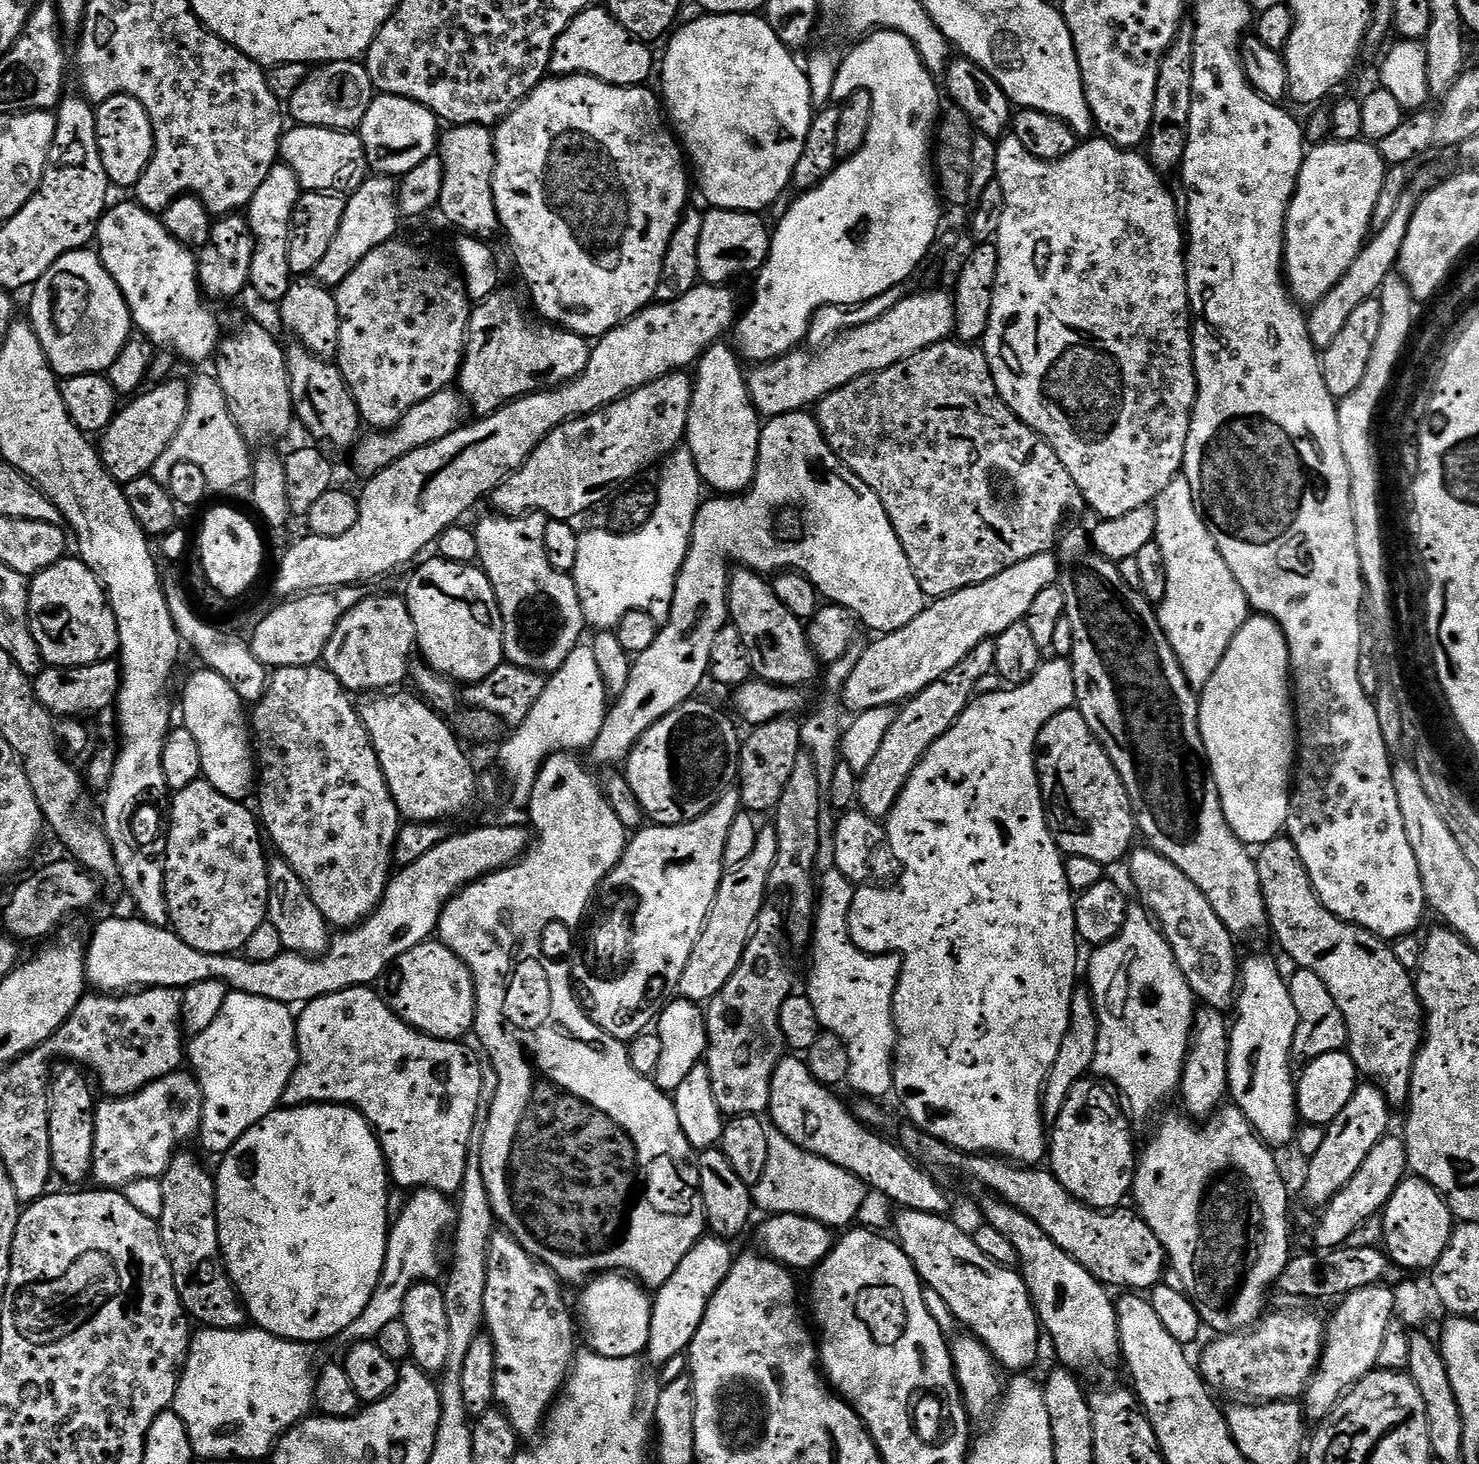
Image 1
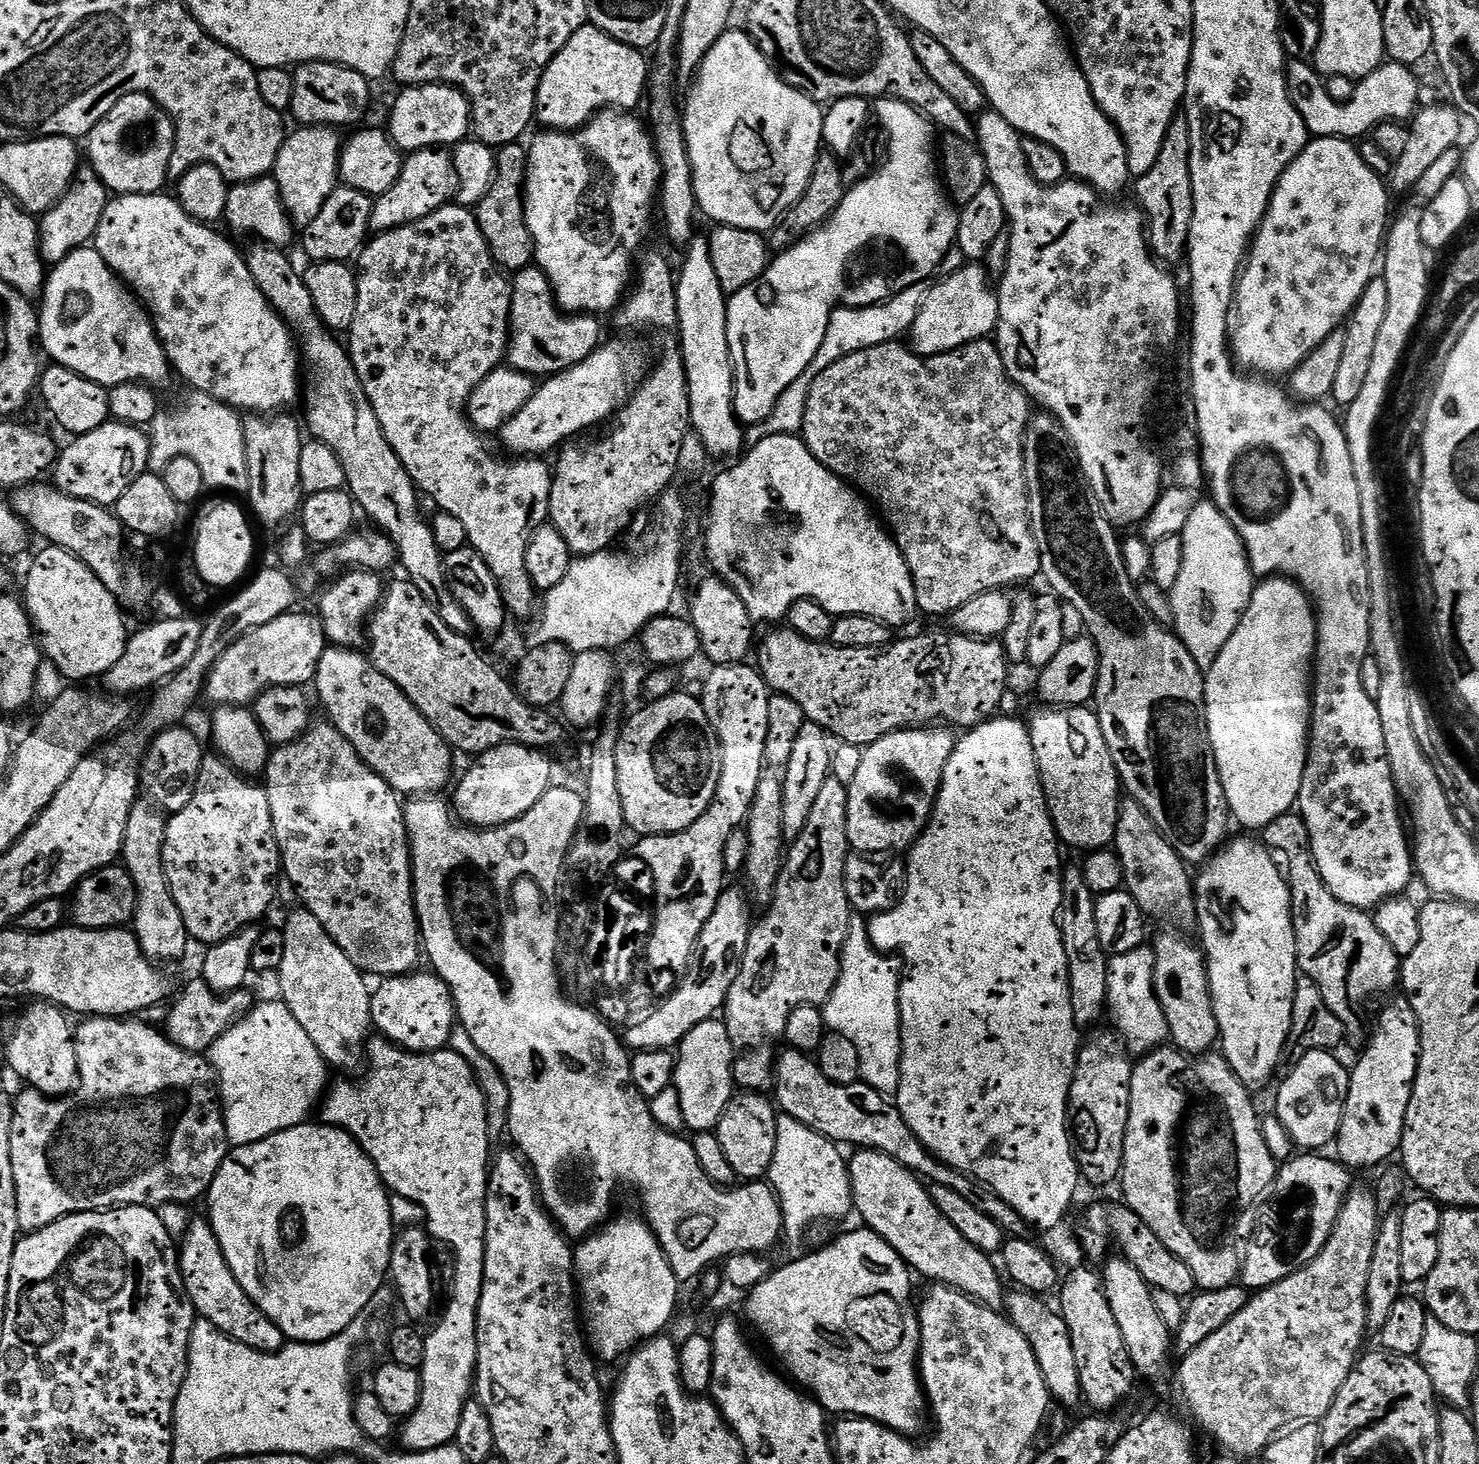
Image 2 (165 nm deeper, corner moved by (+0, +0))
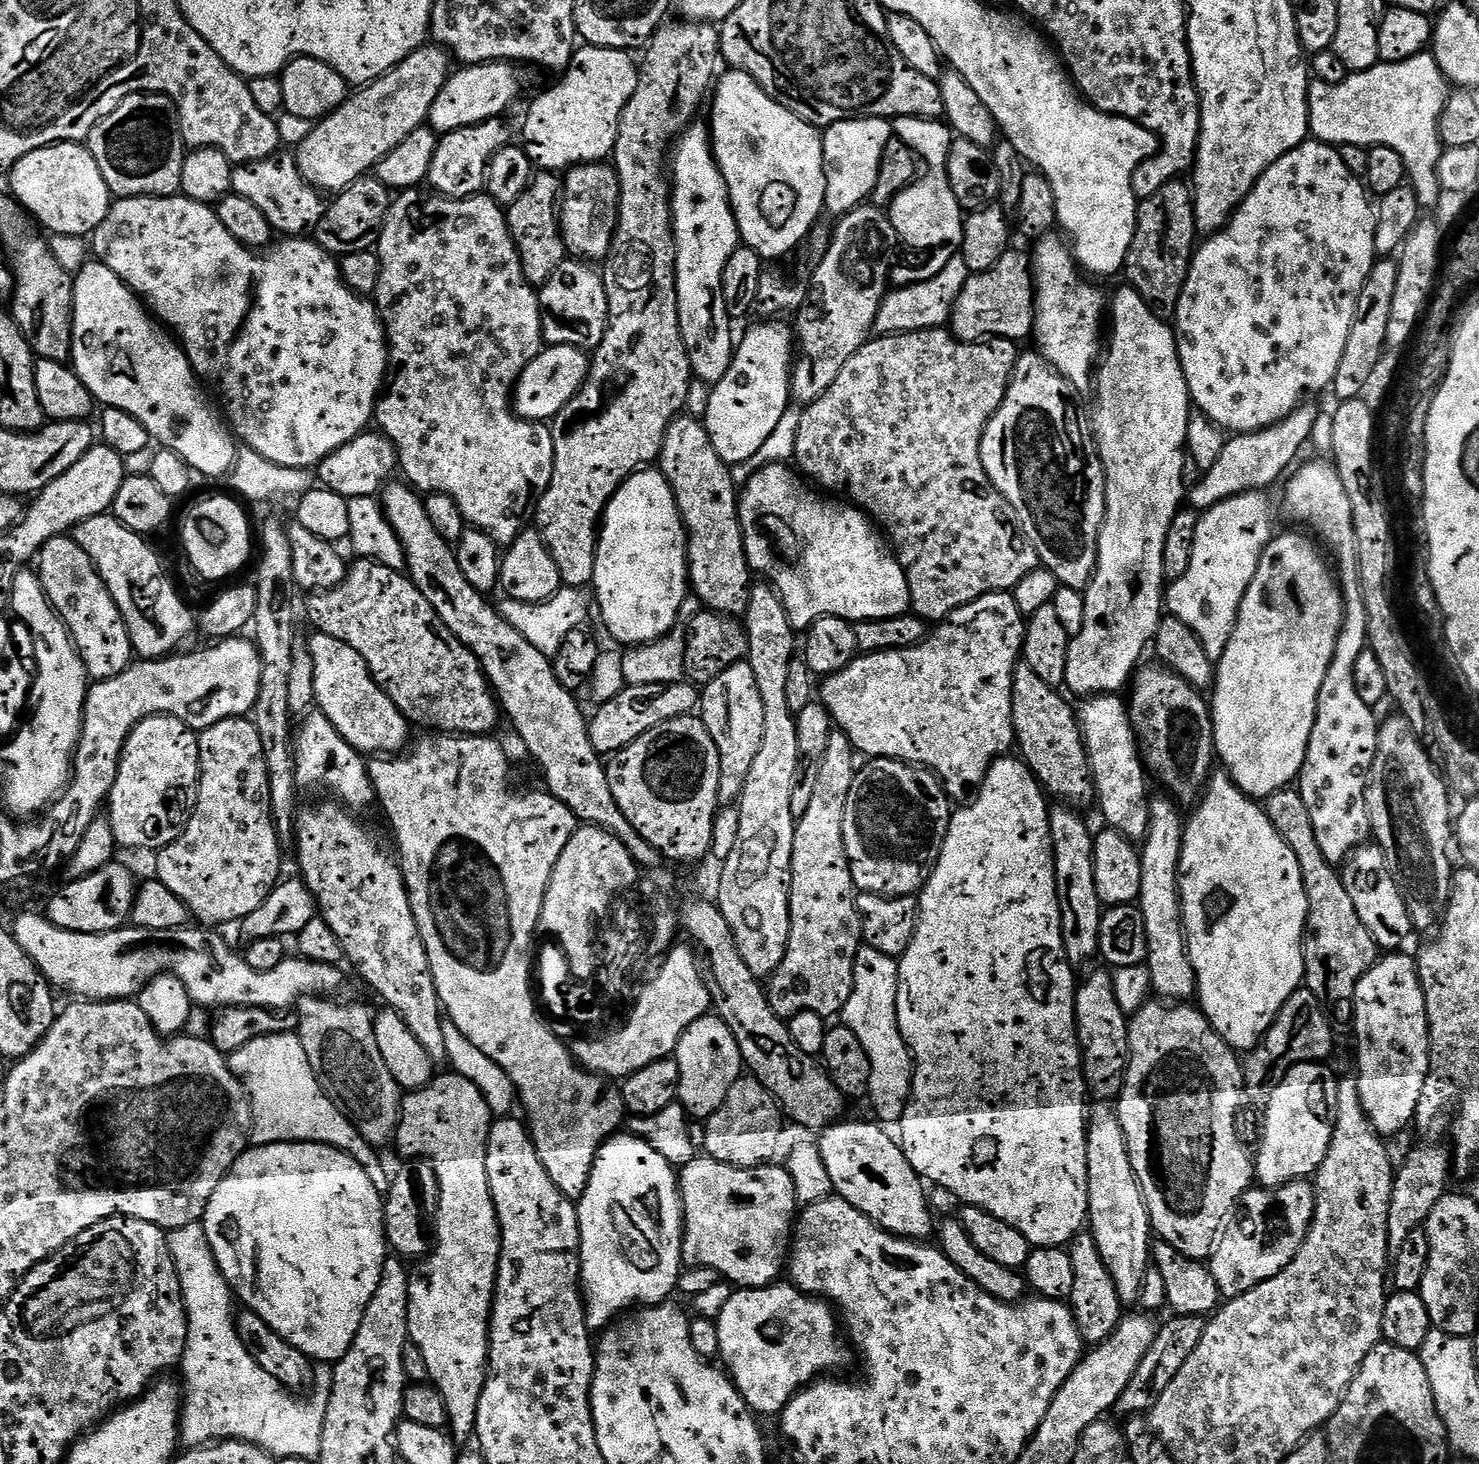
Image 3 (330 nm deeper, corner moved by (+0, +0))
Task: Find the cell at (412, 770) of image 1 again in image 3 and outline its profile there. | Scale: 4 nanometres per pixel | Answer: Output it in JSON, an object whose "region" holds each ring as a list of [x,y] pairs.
{"region":[[[317,631],[311,633],[308,645],[314,658],[315,707],[334,722],[338,734],[342,734],[342,738],[362,754],[403,753],[410,744],[410,721],[374,682],[358,650]]]}

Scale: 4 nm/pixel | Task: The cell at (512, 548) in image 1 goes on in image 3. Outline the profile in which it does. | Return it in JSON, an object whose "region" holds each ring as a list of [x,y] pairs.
{"region":[[[409,188],[393,199],[374,249],[380,258],[374,303],[384,325],[388,344],[388,370],[394,374],[387,381],[380,399],[376,401],[374,424],[396,447],[399,471],[404,471],[403,479],[411,487],[421,494],[441,492],[454,498],[454,502],[458,502],[458,510],[462,510],[465,525],[484,532],[498,546],[507,546],[514,542],[514,538],[518,538],[518,534],[526,526],[533,523],[536,508],[540,505],[542,494],[546,494],[550,478],[554,474],[554,438],[551,427],[544,422],[523,420],[516,415],[511,401],[516,379],[520,377],[522,370],[526,370],[526,366],[530,366],[530,362],[534,362],[534,358],[538,358],[538,354],[545,347],[540,322],[540,298],[537,289],[524,277],[520,255],[514,246],[514,238],[508,229],[508,218],[501,205],[494,203],[486,194],[468,196],[465,200],[451,200],[448,196],[423,196],[422,193],[420,188]]]}

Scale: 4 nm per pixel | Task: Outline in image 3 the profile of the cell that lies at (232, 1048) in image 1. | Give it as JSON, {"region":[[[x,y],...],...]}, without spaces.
{"region":[[[296,1032],[254,1038],[254,1042],[246,1042],[246,1046],[231,1053],[227,1061],[232,1073],[243,1082],[252,1103],[253,1145],[310,1143],[341,1148],[360,1163],[366,1174],[370,1174],[374,1190],[387,1194],[392,1185],[390,1168],[388,1172],[387,1166],[376,1153],[379,1151],[368,1144],[366,1138],[362,1138],[346,1118],[346,1114],[342,1114],[342,1110],[330,1102],[310,1066],[310,1058],[306,1058],[306,1050]]]}

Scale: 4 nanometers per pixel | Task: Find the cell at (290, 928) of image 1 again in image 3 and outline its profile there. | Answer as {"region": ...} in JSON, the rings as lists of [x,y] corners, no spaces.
{"region":[[[309,994],[298,1005],[298,1035],[310,1058],[310,1066],[320,1080],[322,1090],[346,1114],[346,1118],[358,1130],[362,1138],[373,1146],[381,1146],[396,1135],[396,1123],[400,1120],[402,1089],[390,1074],[390,1069],[378,1051],[378,1038],[374,1038],[373,1013],[364,1004],[335,1004],[335,999],[320,994]]]}

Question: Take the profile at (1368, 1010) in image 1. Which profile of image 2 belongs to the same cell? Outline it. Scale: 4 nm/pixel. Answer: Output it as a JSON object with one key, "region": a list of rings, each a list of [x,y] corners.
{"region":[[[1293,810],[1282,814],[1274,818],[1274,822],[1267,824],[1262,830],[1262,843],[1279,857],[1286,873],[1292,899],[1292,925],[1296,931],[1296,963],[1299,971],[1310,977],[1318,986],[1318,990],[1322,990],[1326,1006],[1330,1006],[1330,1010],[1334,1010],[1334,1018],[1342,1022],[1345,1037],[1349,1041],[1353,1040],[1354,1043],[1363,1045],[1370,1036],[1369,1029],[1368,1032],[1364,1029],[1364,1003],[1371,996],[1376,996],[1379,992],[1388,992],[1395,984],[1397,987],[1401,983],[1402,958],[1394,950],[1394,946],[1390,946],[1390,942],[1382,938],[1375,919],[1365,909],[1350,906],[1334,898],[1334,894],[1330,894],[1326,882],[1322,882],[1316,869],[1310,846],[1310,830],[1306,830],[1306,822],[1300,817],[1299,811]]]}

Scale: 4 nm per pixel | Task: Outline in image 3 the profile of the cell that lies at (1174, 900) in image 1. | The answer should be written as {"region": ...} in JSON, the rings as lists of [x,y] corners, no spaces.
{"region":[[[1109,694],[1085,699],[1081,703],[1084,705],[1079,705],[1078,719],[1096,787],[1095,803],[1100,804],[1100,812],[1108,823],[1105,825],[1111,831],[1122,833],[1128,840],[1140,842],[1150,826],[1149,777],[1140,754],[1140,745],[1136,743],[1136,731],[1128,716],[1128,705],[1120,698],[1119,695]]]}

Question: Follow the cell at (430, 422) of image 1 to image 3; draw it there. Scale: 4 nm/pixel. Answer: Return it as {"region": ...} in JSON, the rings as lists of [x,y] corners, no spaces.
{"region":[[[554,344],[545,347],[522,370],[522,374],[516,379],[516,387],[512,393],[512,407],[516,415],[523,420],[534,420],[537,422],[550,422],[560,413],[562,406],[578,394],[578,390],[584,384],[584,379],[588,377],[588,366],[590,356],[585,349],[575,348],[573,344]]]}

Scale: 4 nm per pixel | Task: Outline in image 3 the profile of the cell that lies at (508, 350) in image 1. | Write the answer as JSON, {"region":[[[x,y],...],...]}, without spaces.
{"region":[[[566,258],[550,274],[546,283],[539,285],[540,322],[545,345],[573,344],[575,348],[594,350],[602,342],[608,325],[608,303],[603,275],[591,263]]]}

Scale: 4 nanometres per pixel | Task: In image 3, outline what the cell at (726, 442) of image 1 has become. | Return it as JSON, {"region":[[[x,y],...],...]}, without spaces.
{"region":[[[693,122],[680,133],[670,152],[670,187],[672,190],[672,231],[676,234],[676,293],[680,333],[690,358],[692,375],[709,386],[716,385],[730,370],[734,351],[733,321],[728,318],[726,302],[722,298],[722,270],[736,248],[741,247],[736,215],[728,200],[728,187],[712,150],[712,138],[707,123]]]}

